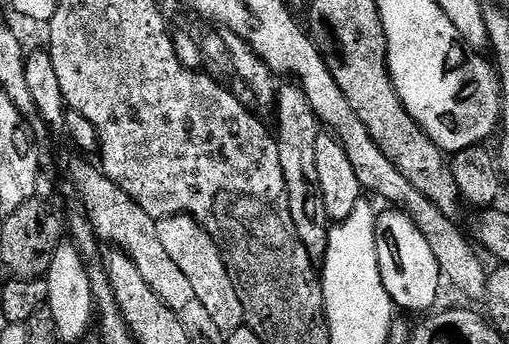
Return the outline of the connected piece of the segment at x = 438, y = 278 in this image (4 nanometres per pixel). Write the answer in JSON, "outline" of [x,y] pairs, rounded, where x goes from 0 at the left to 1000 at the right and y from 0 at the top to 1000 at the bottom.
{"outline":[[[750,616],[743,628],[737,672],[737,730],[745,753],[745,799],[752,811],[752,834],[760,834],[760,858],[768,858],[782,901],[841,913],[859,875],[866,817],[870,828],[866,779],[862,765],[855,765],[855,741],[847,733],[839,695],[831,695],[831,672],[815,660],[811,640],[792,616],[764,616],[772,619]]]}

